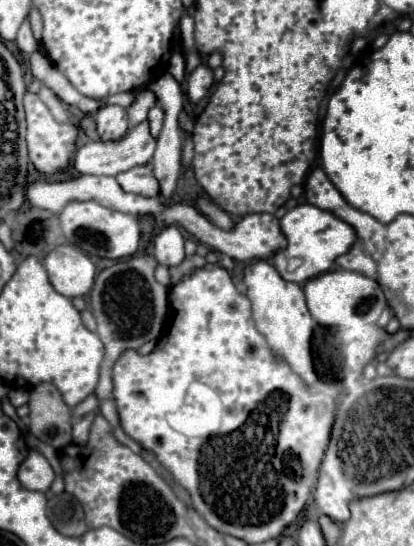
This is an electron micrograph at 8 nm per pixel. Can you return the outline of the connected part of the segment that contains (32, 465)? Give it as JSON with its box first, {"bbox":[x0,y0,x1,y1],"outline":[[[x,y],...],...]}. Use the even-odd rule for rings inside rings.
{"bbox":[16,449,54,493],"outline":[[[30,449],[28,457],[20,463],[16,477],[24,489],[46,493],[54,481],[54,469],[38,449]]]}

